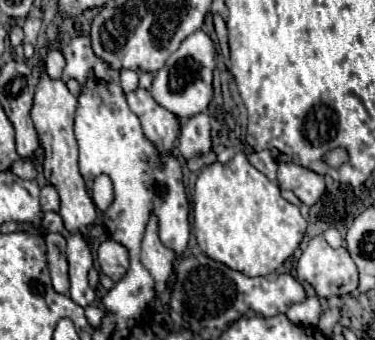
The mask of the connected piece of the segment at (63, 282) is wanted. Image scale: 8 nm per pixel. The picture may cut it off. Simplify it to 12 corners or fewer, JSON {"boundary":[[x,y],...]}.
{"boundary":[[61,233],[45,235],[53,289],[69,293],[67,241]]}

